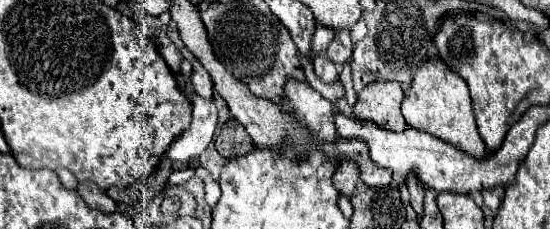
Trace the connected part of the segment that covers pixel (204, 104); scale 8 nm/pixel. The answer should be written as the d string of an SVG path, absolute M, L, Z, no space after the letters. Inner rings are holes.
M189 60L181 62L181 72L185 76L187 90L191 92L191 96L195 100L193 122L191 122L189 130L185 130L181 136L177 136L177 140L169 146L167 158L185 164L187 160L197 158L209 146L213 132L215 132L215 126L217 126L217 108L215 108L213 100L203 100L197 94L193 94L193 88L189 82L189 72L191 72Z

